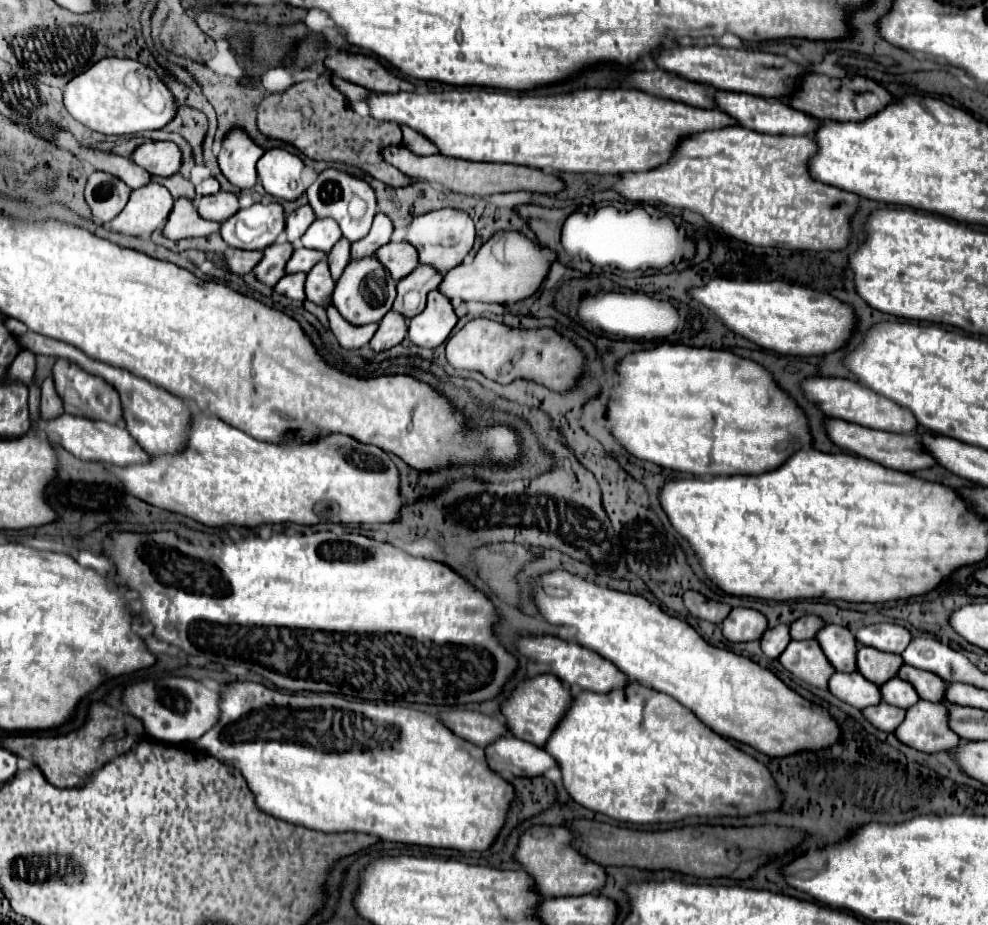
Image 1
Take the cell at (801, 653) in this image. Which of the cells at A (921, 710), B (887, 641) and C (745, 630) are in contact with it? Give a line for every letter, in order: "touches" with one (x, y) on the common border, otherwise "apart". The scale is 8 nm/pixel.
A: apart
B: apart
C: apart

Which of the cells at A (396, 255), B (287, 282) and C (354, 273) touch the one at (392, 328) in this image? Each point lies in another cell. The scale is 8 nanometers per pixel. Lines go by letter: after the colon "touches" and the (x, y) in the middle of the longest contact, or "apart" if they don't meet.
A: apart
B: apart
C: touches (384, 316)

